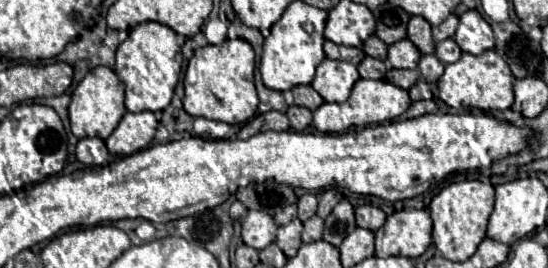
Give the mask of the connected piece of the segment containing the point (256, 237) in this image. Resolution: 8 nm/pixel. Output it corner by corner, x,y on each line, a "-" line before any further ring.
249,211
243,221
243,241
253,249
265,249
269,243
275,241
277,225
273,217
263,211

